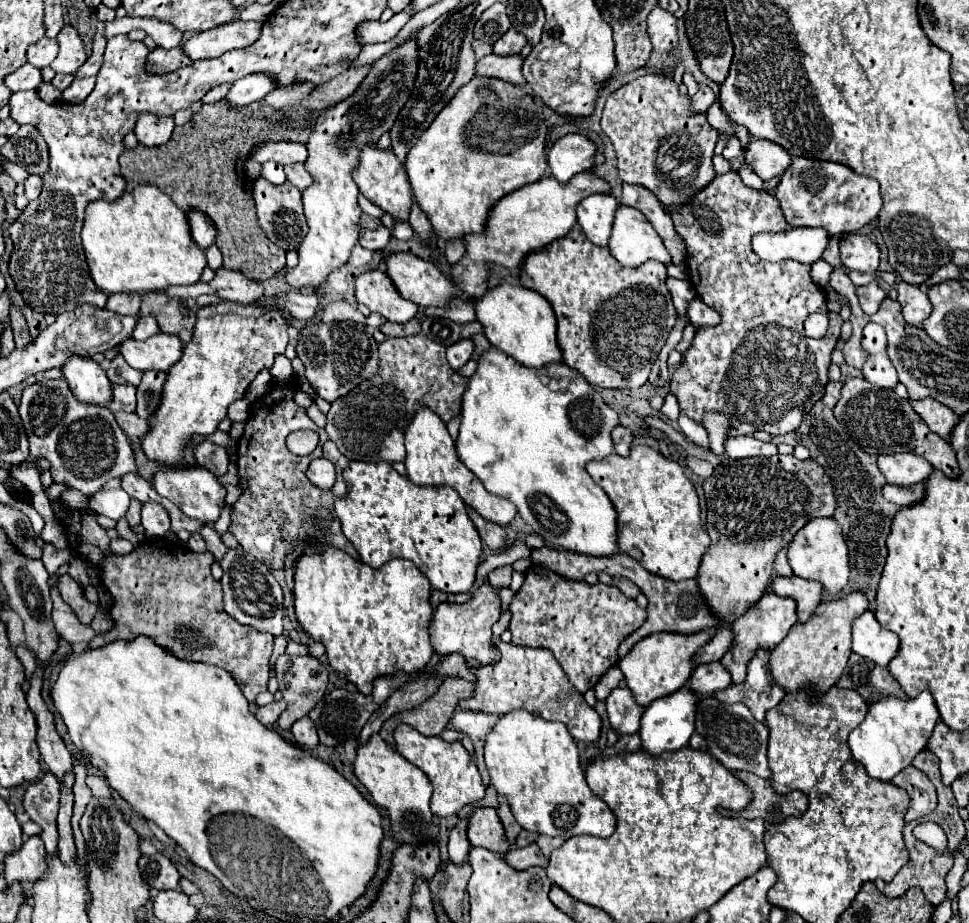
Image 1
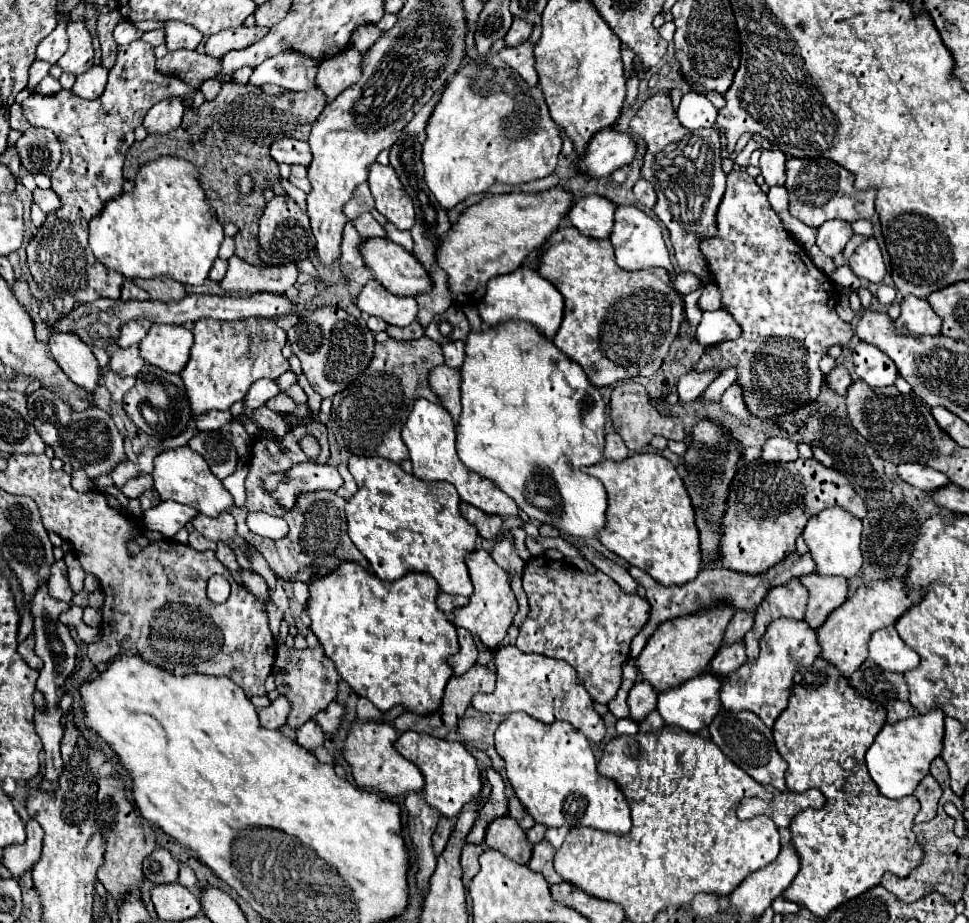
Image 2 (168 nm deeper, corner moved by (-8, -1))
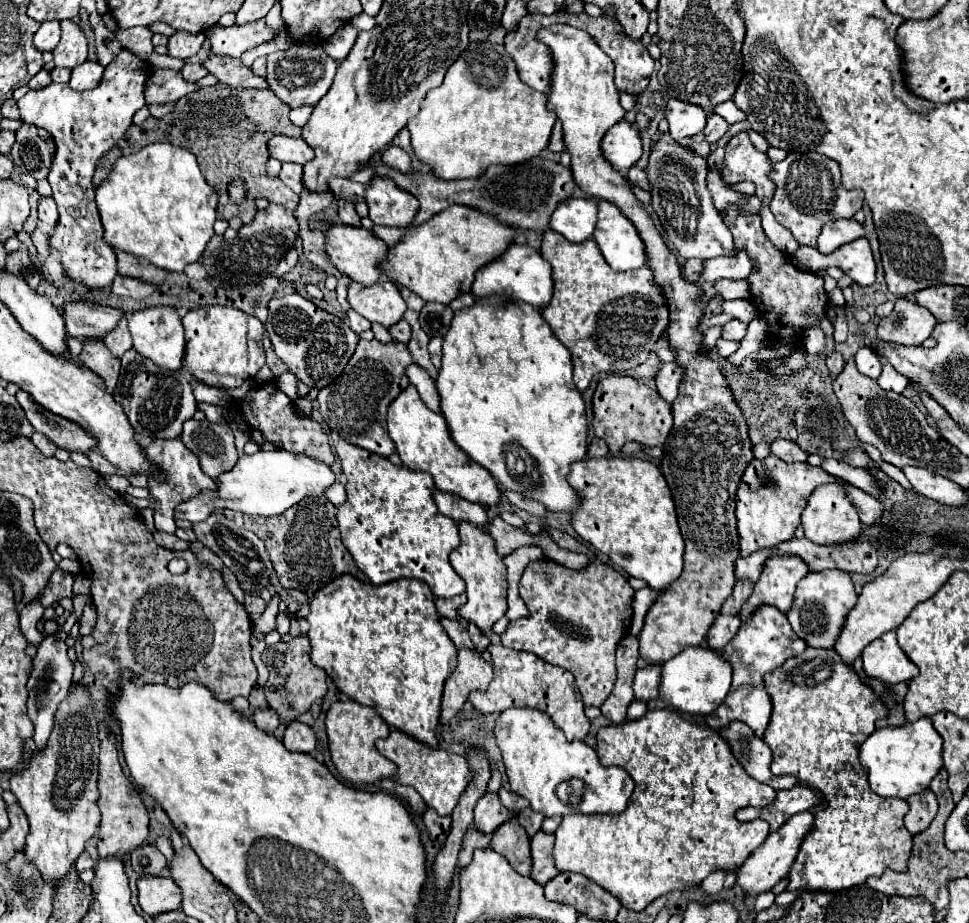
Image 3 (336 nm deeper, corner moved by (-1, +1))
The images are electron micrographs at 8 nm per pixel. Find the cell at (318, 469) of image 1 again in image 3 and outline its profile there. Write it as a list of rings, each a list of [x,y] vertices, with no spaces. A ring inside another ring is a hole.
[[[277,449],[277,451],[259,451],[255,455],[239,455],[237,465],[231,471],[223,473],[219,481],[221,483],[215,493],[217,497],[213,497],[211,491],[205,491],[193,497],[191,501],[181,503],[175,509],[175,519],[187,519],[191,523],[205,521],[207,515],[211,515],[215,509],[233,509],[247,515],[273,517],[299,503],[303,497],[323,495],[325,489],[335,481],[335,473],[329,469],[329,465],[317,459]]]

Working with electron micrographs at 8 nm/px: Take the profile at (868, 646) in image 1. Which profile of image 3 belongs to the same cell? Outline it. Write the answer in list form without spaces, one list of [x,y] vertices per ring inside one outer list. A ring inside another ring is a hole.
[[[895,631],[883,633],[863,649],[863,669],[867,675],[883,679],[887,683],[909,681],[919,675],[917,667],[909,661],[897,643]]]

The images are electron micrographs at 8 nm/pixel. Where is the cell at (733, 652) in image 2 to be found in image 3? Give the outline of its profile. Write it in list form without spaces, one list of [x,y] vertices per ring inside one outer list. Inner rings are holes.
[[[719,615],[713,623],[713,627],[709,629],[709,635],[707,635],[707,645],[711,651],[721,651],[727,643],[731,643],[731,639],[737,635],[741,627],[741,621],[739,617],[725,617],[725,615]]]

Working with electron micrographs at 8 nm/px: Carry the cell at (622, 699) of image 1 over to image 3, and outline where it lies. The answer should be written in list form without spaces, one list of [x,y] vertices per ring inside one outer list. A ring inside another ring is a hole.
[[[645,667],[635,673],[633,691],[637,701],[651,701],[657,697],[657,687],[661,679],[661,667]]]

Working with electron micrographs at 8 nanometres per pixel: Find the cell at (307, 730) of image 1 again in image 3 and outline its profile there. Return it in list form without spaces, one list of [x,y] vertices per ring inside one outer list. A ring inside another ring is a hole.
[[[291,721],[285,729],[283,745],[289,751],[299,751],[299,753],[311,753],[315,749],[315,733],[309,725],[303,725],[301,721]]]

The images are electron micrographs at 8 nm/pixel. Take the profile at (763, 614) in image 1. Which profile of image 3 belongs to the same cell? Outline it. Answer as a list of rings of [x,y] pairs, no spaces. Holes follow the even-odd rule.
[[[775,555],[773,559],[767,559],[767,565],[755,583],[751,599],[743,605],[739,619],[743,623],[749,621],[749,615],[753,615],[761,605],[773,605],[781,613],[787,613],[793,603],[793,593],[801,577],[809,573],[809,567],[797,559],[797,557],[783,557]]]

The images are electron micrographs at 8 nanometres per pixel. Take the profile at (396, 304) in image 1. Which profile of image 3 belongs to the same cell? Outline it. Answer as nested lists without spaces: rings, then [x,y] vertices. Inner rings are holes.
[[[383,279],[383,283],[369,287],[353,281],[349,285],[349,303],[353,311],[363,315],[371,323],[381,323],[385,327],[395,325],[399,319],[403,319],[405,313],[405,301],[397,285],[389,279]]]

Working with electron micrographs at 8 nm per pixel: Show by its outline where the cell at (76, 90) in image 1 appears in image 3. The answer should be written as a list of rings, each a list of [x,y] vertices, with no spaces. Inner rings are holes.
[[[85,61],[73,69],[69,87],[75,91],[89,91],[89,89],[95,89],[99,85],[101,77],[103,77],[103,67],[99,63]]]

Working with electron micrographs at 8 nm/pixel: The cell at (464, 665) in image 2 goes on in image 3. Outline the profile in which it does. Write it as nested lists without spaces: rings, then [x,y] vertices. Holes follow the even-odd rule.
[[[441,619],[441,625],[457,649],[473,649],[473,643],[467,635],[467,627],[461,619]]]

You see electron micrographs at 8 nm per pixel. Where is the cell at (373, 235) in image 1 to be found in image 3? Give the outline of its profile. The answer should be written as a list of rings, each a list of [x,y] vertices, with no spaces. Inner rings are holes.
[[[339,201],[337,205],[339,205],[339,219],[341,219],[341,223],[347,223],[347,225],[361,225],[361,217],[357,215],[355,205],[345,203],[345,201]]]

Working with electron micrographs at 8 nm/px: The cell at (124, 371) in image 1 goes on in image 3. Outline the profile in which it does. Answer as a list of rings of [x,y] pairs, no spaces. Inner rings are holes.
[[[123,319],[115,331],[111,331],[105,339],[103,339],[105,347],[111,351],[111,355],[115,359],[121,359],[125,355],[125,351],[129,351],[133,345],[131,345],[131,335],[129,335],[129,329],[127,329],[127,319]]]

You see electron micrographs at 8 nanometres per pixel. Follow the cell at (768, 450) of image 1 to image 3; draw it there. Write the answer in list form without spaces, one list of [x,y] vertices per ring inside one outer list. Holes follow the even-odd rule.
[[[775,439],[771,443],[771,453],[777,455],[779,459],[783,459],[785,463],[795,463],[795,461],[805,461],[807,453],[801,451],[801,447],[793,441],[787,439]]]

